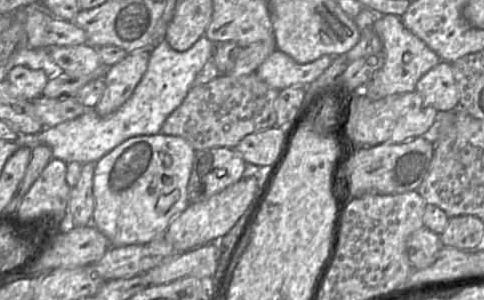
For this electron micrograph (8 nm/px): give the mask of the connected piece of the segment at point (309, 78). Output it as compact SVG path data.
M276 49L258 67L256 74L276 90L292 86L308 86L331 65L334 57L337 56L325 55L310 63L300 64Z

